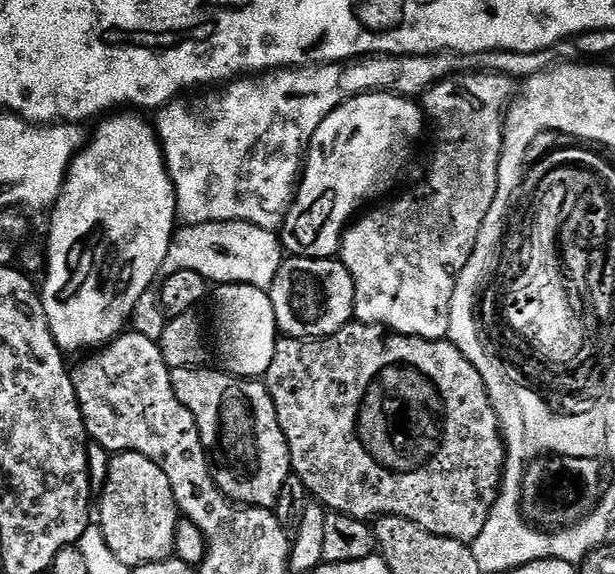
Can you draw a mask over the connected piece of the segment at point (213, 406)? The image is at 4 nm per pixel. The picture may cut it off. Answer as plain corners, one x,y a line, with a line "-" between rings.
205,368
172,370
171,387
179,403
183,403
183,407
193,413
201,443
209,455
215,483
221,489
221,494
236,504
254,509
273,509
279,499
280,488
291,475
289,448
275,415
275,403
260,380
234,377
220,368

